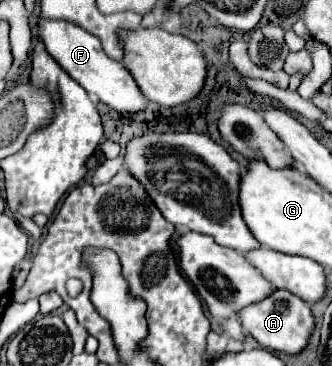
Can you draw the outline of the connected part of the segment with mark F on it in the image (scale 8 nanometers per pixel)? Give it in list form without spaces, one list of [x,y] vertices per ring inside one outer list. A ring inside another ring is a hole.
[[[39,18],[39,40],[45,44],[45,50],[57,64],[73,78],[77,80],[93,98],[99,98],[107,106],[119,112],[139,112],[145,108],[147,100],[139,92],[135,80],[131,74],[123,68],[121,62],[111,60],[103,48],[99,38],[89,34],[85,28],[77,26],[75,22],[69,20],[49,20],[49,18]]]

